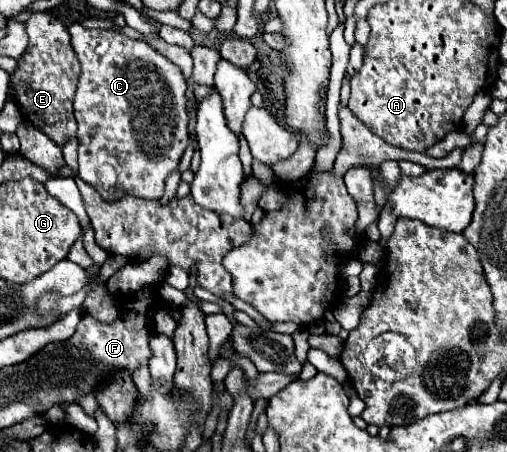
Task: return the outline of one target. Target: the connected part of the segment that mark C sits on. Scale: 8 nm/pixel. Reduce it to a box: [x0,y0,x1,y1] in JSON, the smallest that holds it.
[68,22,187,200]

